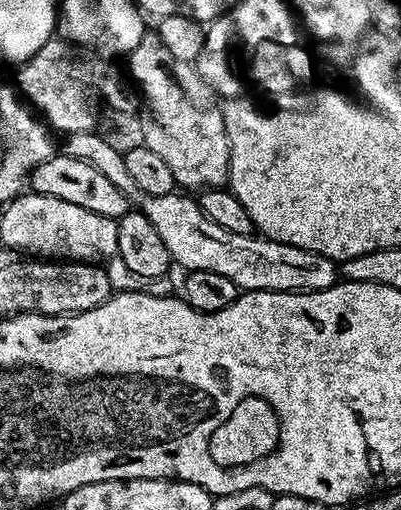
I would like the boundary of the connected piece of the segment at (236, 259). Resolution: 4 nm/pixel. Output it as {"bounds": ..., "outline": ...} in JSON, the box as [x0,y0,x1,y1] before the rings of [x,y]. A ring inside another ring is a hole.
{"bounds":[62,132,340,292],"outline":[[[97,132],[69,134],[63,142],[62,153],[93,164],[125,195],[128,203],[134,209],[140,210],[149,220],[149,224],[153,224],[153,228],[157,228],[157,236],[161,236],[165,248],[169,248],[169,256],[176,267],[183,266],[184,271],[204,270],[229,276],[229,280],[233,280],[233,284],[243,292],[317,292],[340,281],[339,267],[332,258],[309,252],[305,248],[297,248],[293,244],[281,244],[272,238],[256,236],[254,233],[237,235],[236,232],[214,223],[200,208],[198,201],[186,193],[172,192],[165,196],[149,196],[141,192],[126,171],[123,155],[115,152]]]}

